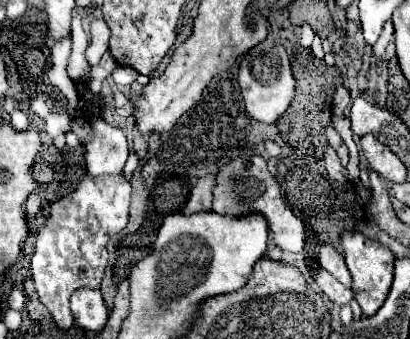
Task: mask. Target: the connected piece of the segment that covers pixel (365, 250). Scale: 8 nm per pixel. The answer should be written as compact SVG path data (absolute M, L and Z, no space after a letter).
M362 233L342 235L340 241L342 241L342 247L344 247L344 257L346 257L348 271L352 275L354 299L362 307L364 315L370 317L382 307L384 299L388 297L388 291L390 291L390 285L392 285L392 275L394 275L394 255L388 247L380 245L378 241L372 241L368 237L364 237Z

